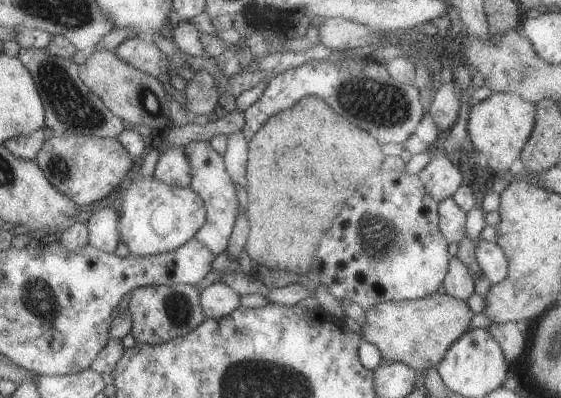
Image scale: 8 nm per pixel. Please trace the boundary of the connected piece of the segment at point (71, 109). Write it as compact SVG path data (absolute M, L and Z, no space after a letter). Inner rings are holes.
M19 48L18 60L26 67L43 102L45 126L54 135L116 137L126 123L114 116L104 103L82 82L78 65L72 59L50 54L45 48Z

